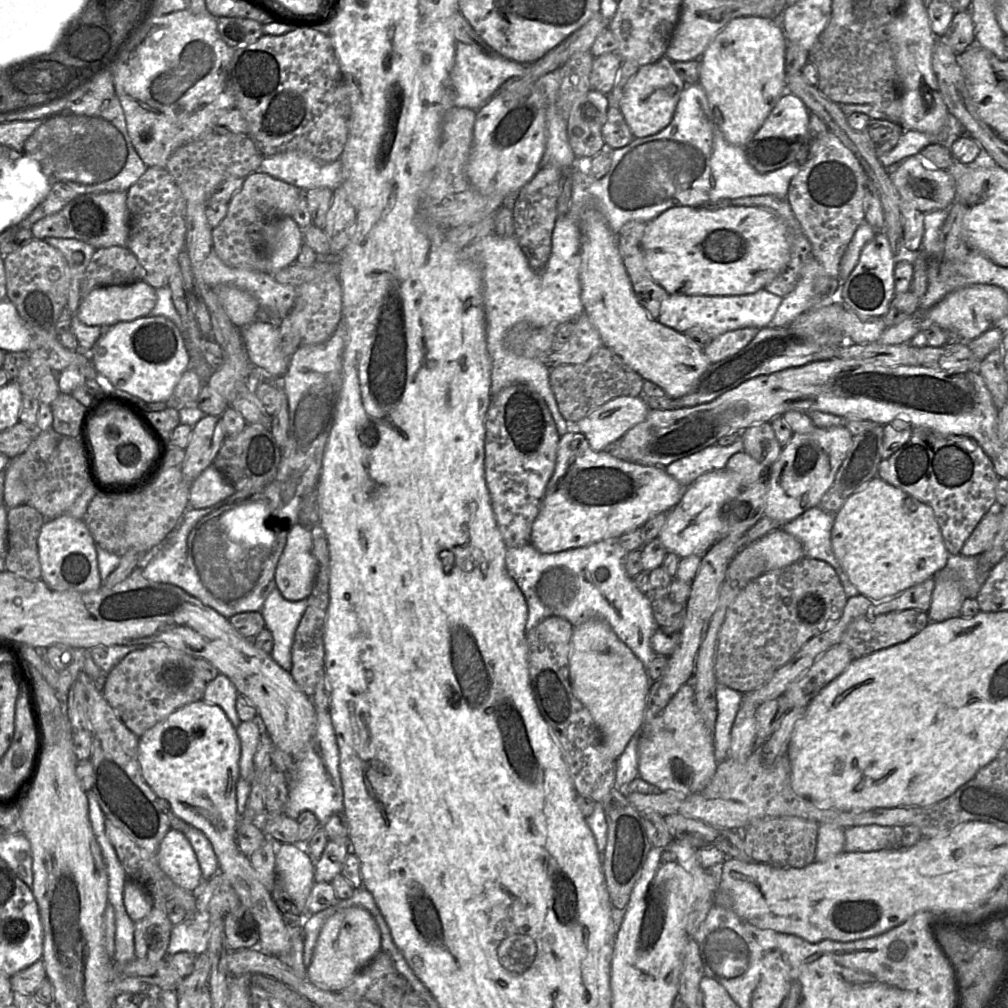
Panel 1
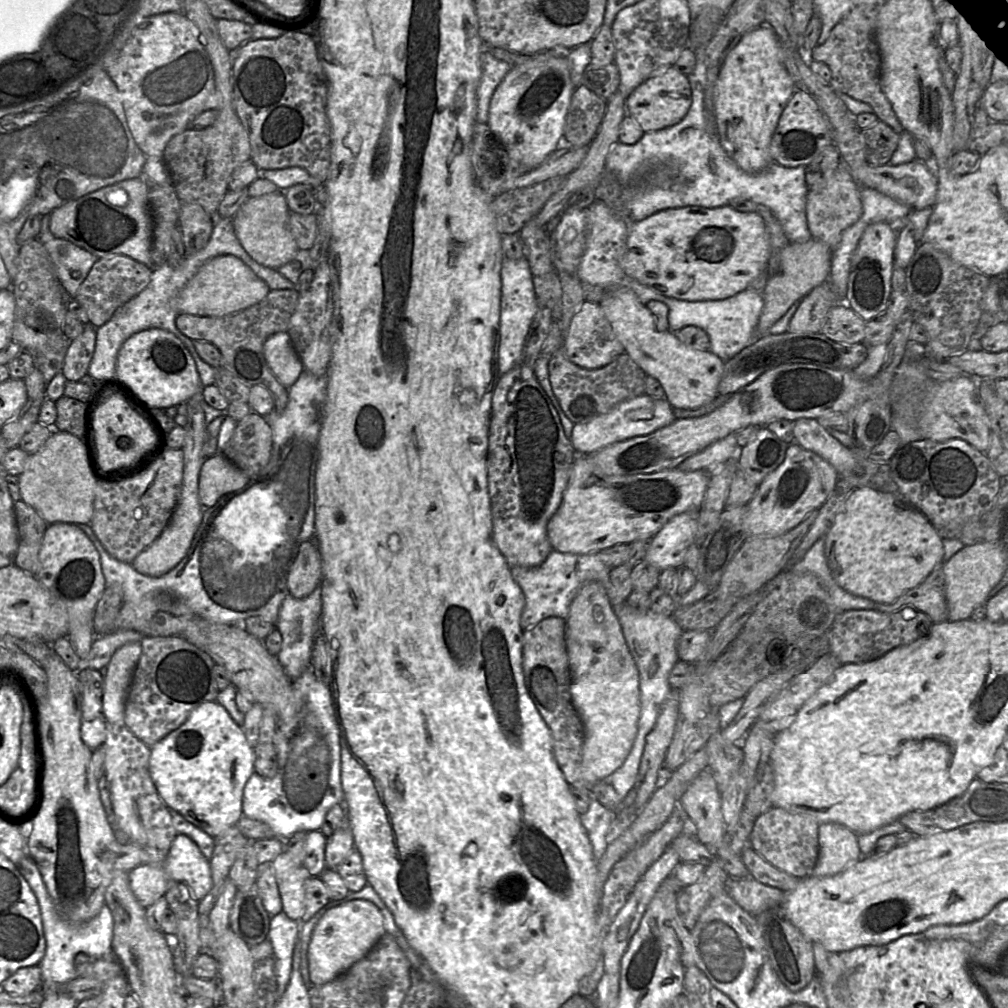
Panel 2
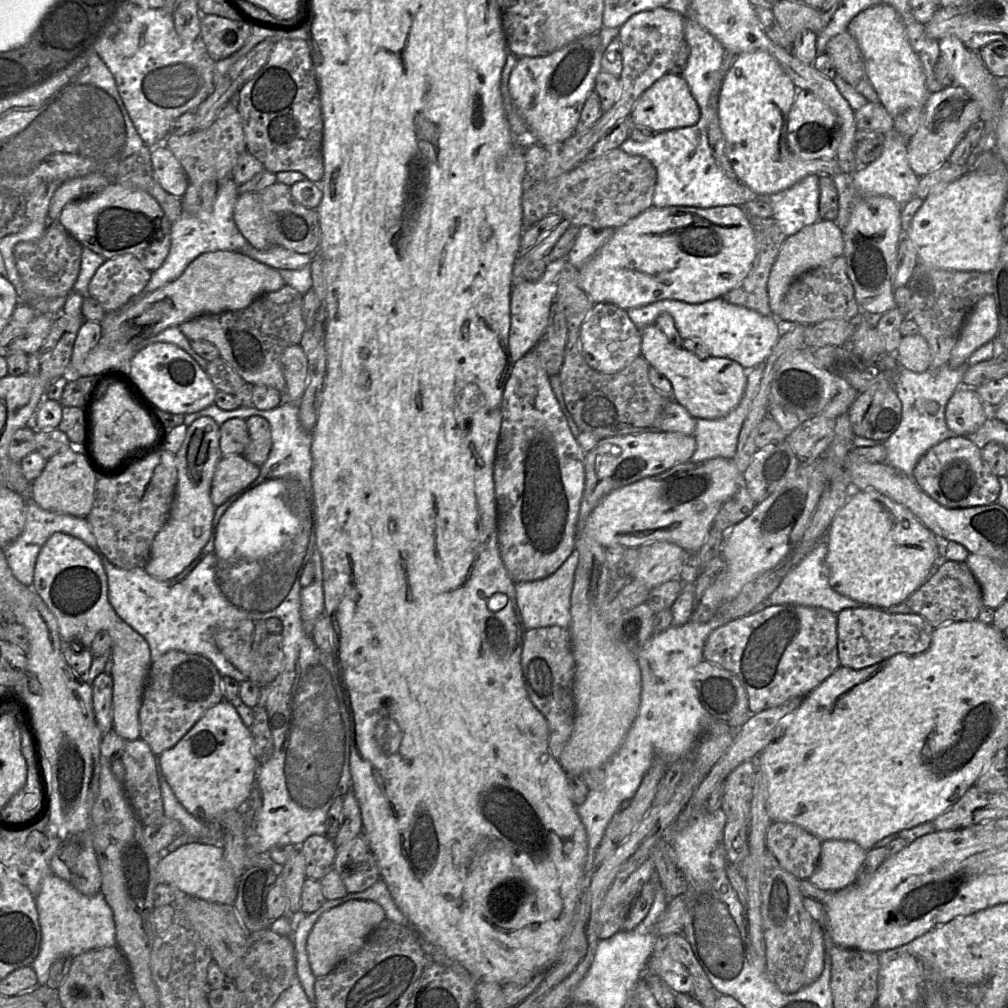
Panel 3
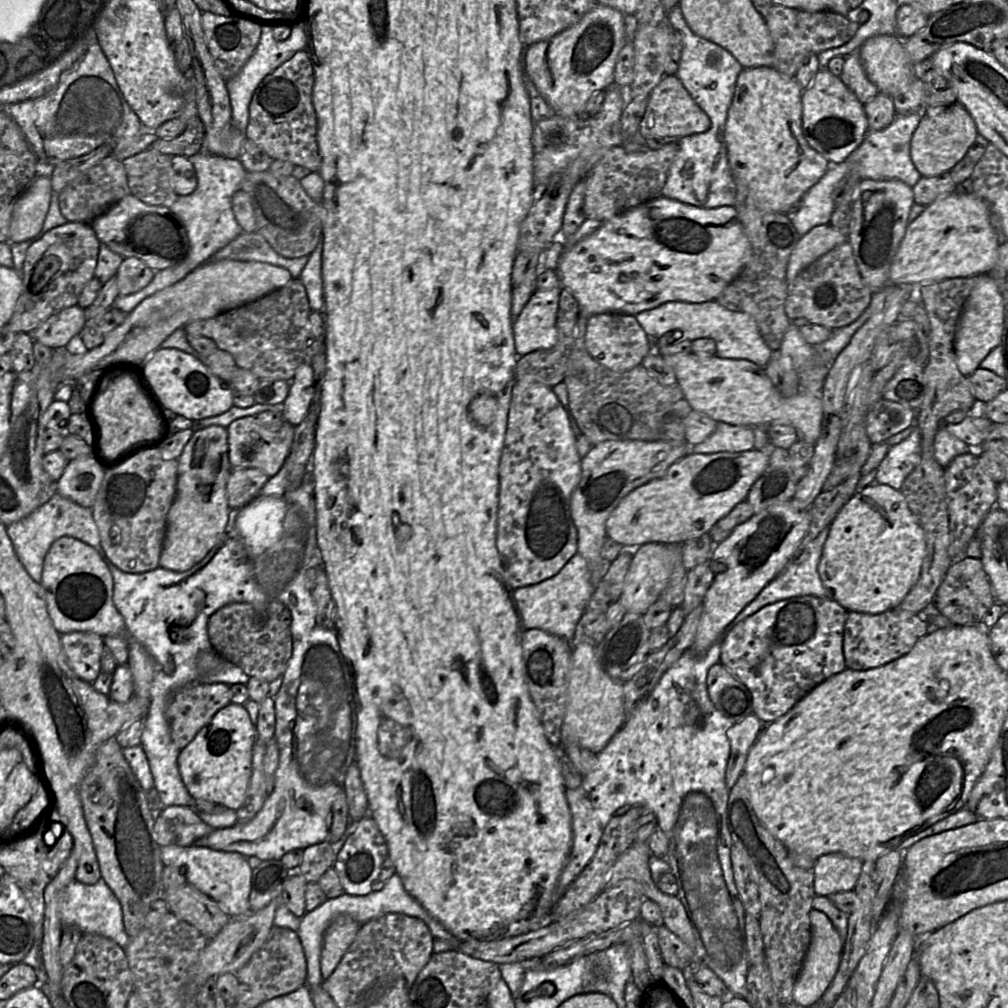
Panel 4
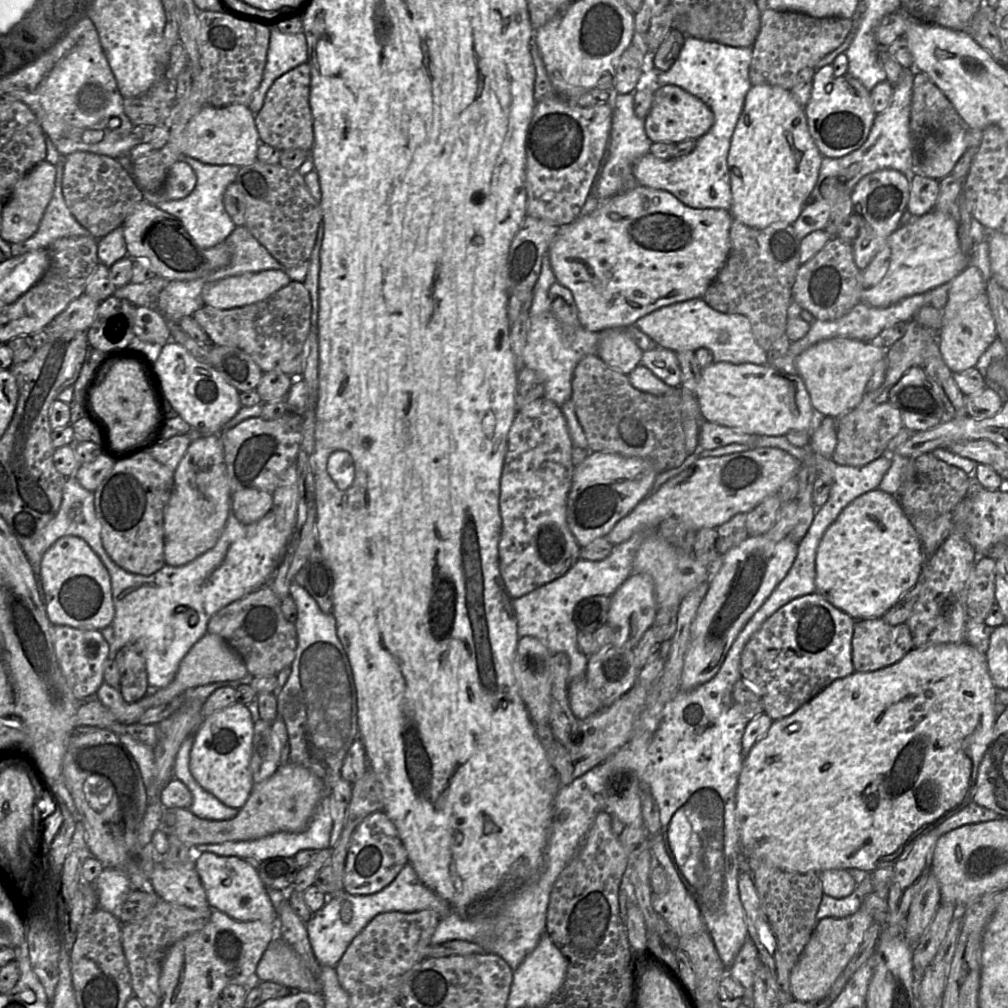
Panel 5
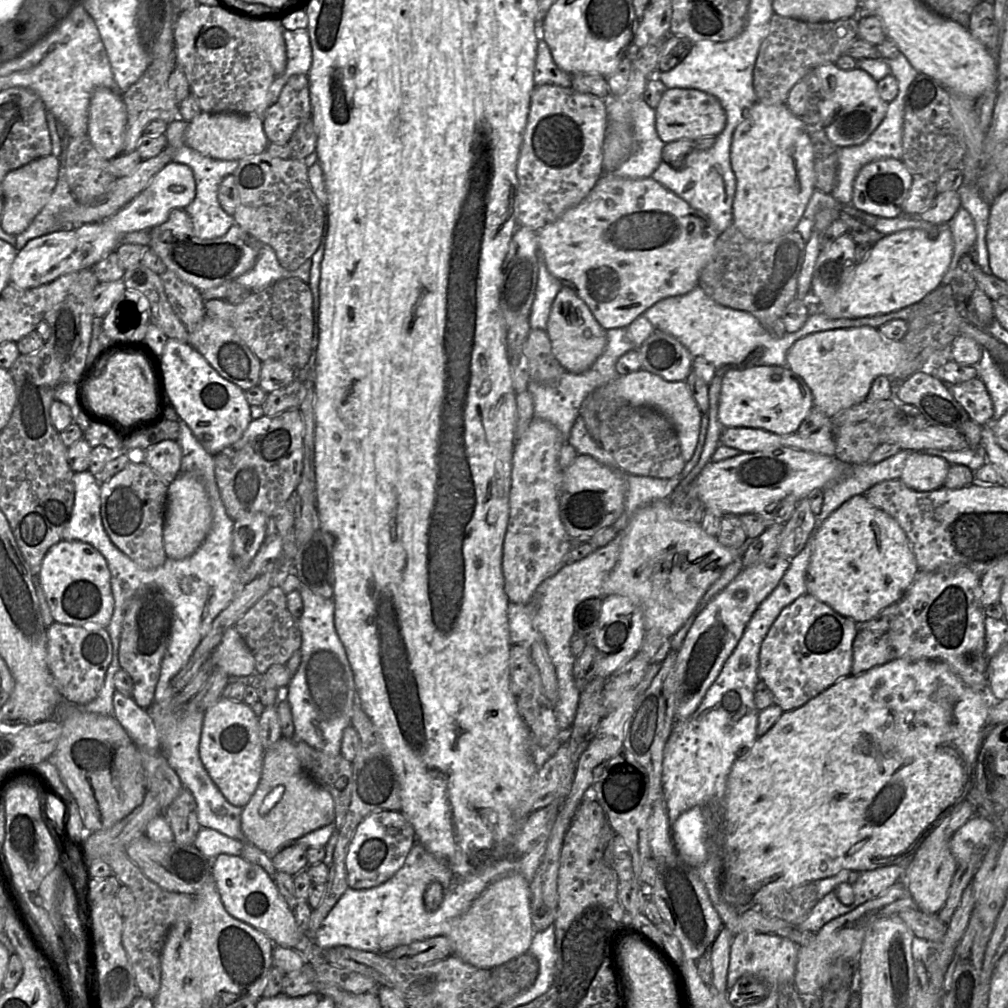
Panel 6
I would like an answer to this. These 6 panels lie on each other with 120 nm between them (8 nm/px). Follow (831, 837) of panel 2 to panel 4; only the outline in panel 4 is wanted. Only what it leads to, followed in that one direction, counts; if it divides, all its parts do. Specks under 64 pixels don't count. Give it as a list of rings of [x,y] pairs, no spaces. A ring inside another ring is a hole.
[[[840,852],[820,856],[813,867],[817,896],[852,891],[859,879],[863,861]]]

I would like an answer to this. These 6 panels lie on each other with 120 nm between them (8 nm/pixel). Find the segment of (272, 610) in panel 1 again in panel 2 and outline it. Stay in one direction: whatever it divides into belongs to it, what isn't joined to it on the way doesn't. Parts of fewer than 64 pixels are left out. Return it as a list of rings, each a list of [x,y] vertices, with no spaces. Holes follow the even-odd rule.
[[[320,585],[303,599],[296,599],[288,594],[280,606],[275,628],[281,634],[282,644],[276,657],[291,679],[299,677],[306,669],[311,667],[311,652],[315,637],[321,629],[321,616]]]

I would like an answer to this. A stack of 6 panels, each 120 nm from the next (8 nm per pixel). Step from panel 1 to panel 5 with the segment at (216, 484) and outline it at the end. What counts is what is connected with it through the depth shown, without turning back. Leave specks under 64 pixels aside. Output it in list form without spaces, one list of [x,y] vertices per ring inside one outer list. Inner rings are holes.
[[[257,489],[236,491],[231,496],[231,512],[243,524],[252,524],[272,510],[272,494]]]

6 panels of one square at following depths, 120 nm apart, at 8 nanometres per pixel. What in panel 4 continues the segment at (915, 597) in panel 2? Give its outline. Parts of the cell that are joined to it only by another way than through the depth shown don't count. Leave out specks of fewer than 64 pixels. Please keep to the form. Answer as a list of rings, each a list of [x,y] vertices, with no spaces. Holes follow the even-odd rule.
[[[965,557],[951,563],[933,599],[936,609],[952,625],[982,626],[984,615],[995,602],[996,599],[981,560],[972,557]]]

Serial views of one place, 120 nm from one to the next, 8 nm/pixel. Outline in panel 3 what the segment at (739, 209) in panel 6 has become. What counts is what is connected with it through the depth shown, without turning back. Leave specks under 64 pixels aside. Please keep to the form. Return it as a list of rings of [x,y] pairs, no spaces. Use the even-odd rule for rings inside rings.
[[[765,51],[736,56],[724,75],[717,102],[720,127],[726,141],[726,155],[739,181],[759,195],[768,196],[786,190],[809,175],[851,174],[843,172],[837,159],[804,160],[794,155],[787,145],[788,114],[794,103],[797,87],[778,61]]]

